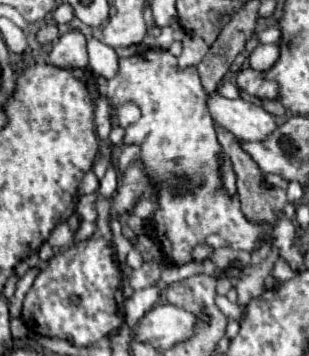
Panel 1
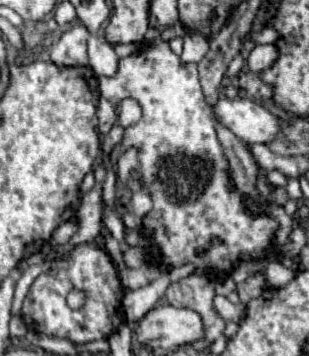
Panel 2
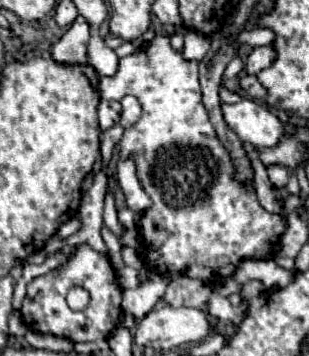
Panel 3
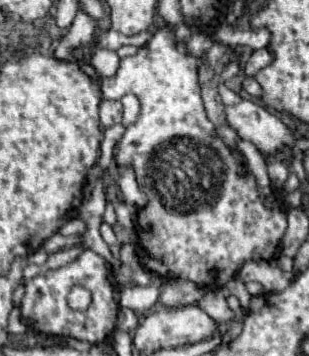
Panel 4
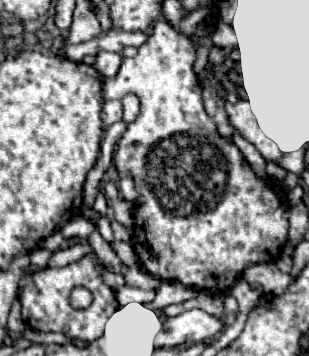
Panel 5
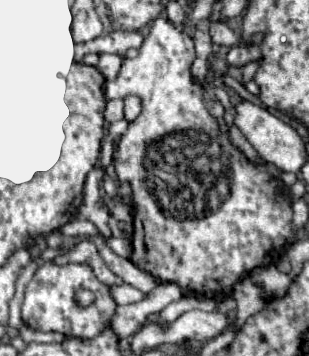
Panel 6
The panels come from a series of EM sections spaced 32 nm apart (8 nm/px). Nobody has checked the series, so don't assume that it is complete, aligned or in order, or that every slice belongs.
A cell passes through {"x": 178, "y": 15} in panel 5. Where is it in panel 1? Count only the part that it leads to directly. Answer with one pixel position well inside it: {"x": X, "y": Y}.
{"x": 165, "y": 5}

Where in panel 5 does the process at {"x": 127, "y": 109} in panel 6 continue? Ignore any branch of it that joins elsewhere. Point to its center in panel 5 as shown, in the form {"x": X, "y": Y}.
{"x": 132, "y": 106}

